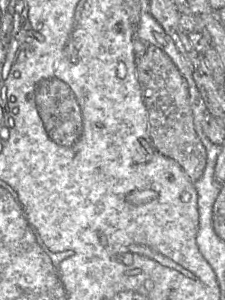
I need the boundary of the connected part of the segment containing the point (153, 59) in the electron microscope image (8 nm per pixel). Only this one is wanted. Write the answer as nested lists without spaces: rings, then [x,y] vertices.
[[[146,45],[135,66],[148,113],[148,133],[152,145],[159,153],[176,161],[194,183],[203,174],[206,150],[195,131],[186,80],[170,57],[155,45]]]

